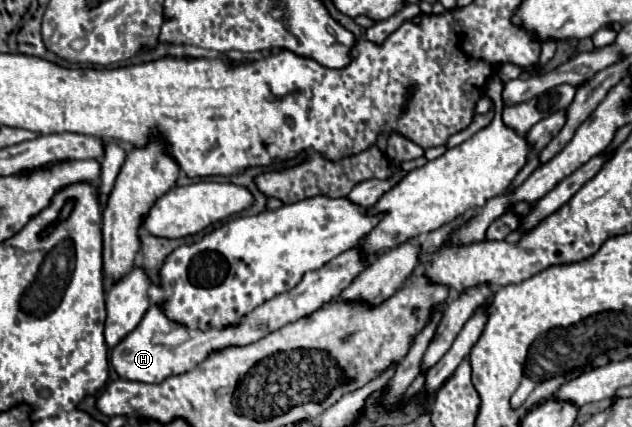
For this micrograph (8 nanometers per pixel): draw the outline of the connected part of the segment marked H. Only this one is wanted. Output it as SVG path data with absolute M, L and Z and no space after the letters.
M355 246L355 248L335 256L323 268L319 268L315 272L307 272L303 276L303 280L295 288L291 288L291 290L287 290L287 292L283 292L283 294L263 302L251 314L241 316L237 324L215 326L215 328L205 330L205 332L203 330L189 332L191 338L187 342L179 344L177 348L171 348L171 346L159 342L159 340L163 340L165 334L169 334L177 326L177 322L167 318L167 314L165 314L161 304L151 304L149 310L145 312L143 320L139 322L139 326L133 332L129 332L111 350L111 364L113 364L115 372L121 378L137 380L137 382L147 382L147 384L159 384L159 382L163 382L169 376L179 376L183 372L189 372L191 368L195 368L195 364L201 364L213 352L219 352L219 350L231 348L231 346L247 346L247 344L251 344L255 340L261 340L267 334L283 328L285 324L291 324L295 320L311 316L323 304L329 304L331 300L335 300L339 296L339 292L343 292L369 264L371 264L371 260L365 260L363 248Z

